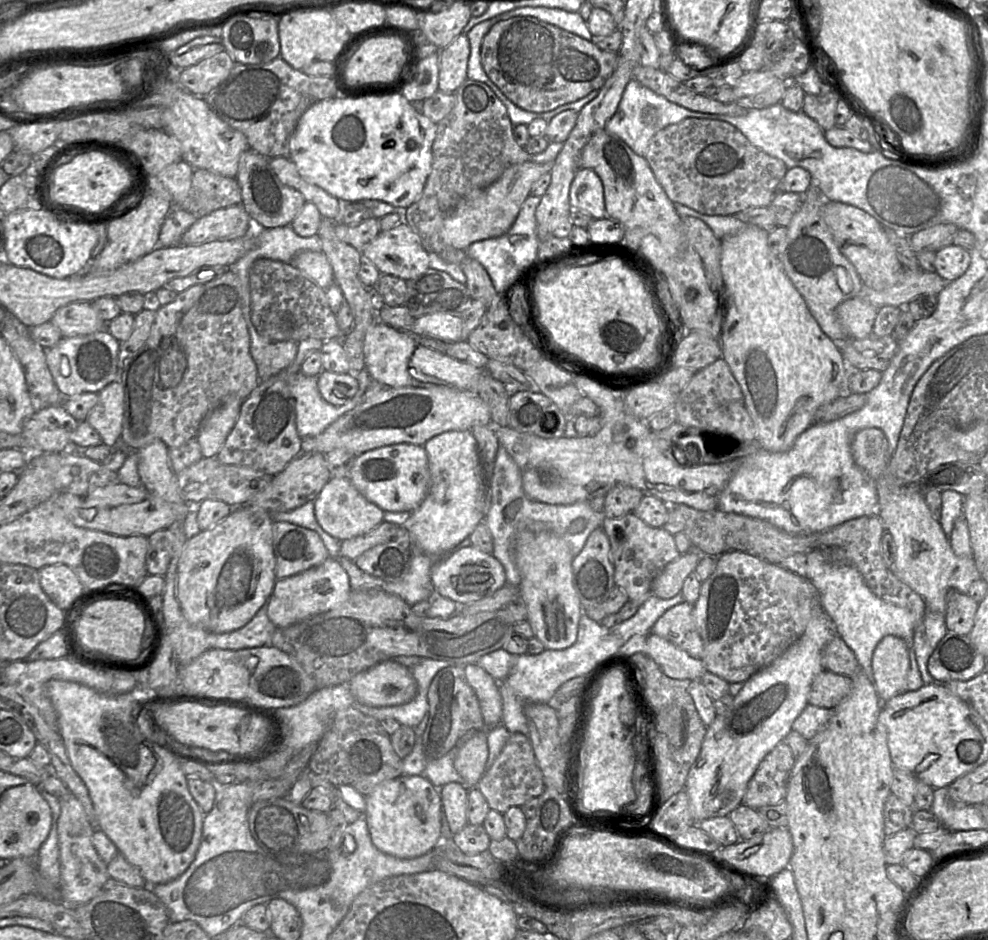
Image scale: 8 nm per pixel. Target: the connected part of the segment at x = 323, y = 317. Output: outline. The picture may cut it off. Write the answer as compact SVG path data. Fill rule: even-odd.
M266 258L257 259L252 264L250 269L250 292L251 292L251 320L257 332L264 338L272 342L294 341L296 343L309 338L316 338L322 340L323 342L328 340L341 340L343 344L343 338L345 337L345 335L338 326L336 314L334 314L330 309L326 296L326 290L319 287L316 283L314 283L309 277L303 274L299 269L294 267L291 263L284 263L281 261L275 261Z

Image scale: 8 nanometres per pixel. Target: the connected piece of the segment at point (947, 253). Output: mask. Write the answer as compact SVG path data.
M951 244L936 251L935 273L946 282L952 282L968 270L970 263L970 252Z

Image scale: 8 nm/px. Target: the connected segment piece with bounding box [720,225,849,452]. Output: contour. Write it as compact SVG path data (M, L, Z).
M747 225L738 233L721 239L721 272L724 280L726 300L725 316L720 334L722 357L729 365L732 374L742 389L746 407L755 425L757 441L768 451L786 451L793 446L802 432L815 423L816 412L821 406L839 397L849 395L848 366L839 345L822 331L809 310L805 299L787 276L781 259L771 251L768 245L768 231L756 225Z

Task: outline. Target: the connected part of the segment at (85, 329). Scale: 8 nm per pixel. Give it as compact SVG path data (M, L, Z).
M77 301L60 307L50 320L63 337L89 335L106 328L91 302Z

